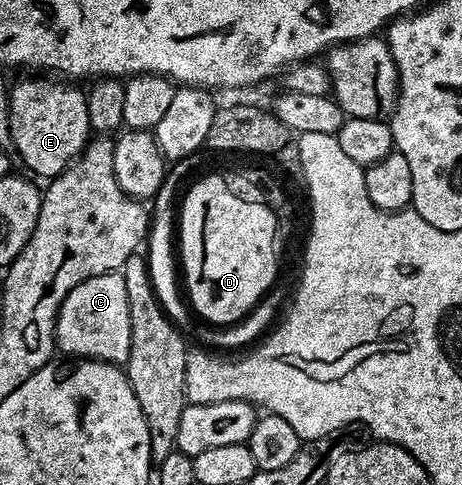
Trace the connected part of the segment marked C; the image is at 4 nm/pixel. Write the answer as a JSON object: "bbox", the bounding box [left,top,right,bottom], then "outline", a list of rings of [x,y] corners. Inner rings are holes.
{"bbox":[54,271,130,365],"outline":[[[109,271],[88,277],[80,285],[73,287],[64,297],[64,301],[58,306],[58,318],[54,321],[54,341],[59,352],[63,351],[63,356],[77,357],[78,359],[98,359],[102,363],[113,363],[115,365],[125,364],[127,357],[130,356],[130,318],[128,317],[128,289],[124,289],[124,277],[121,271]]]}

